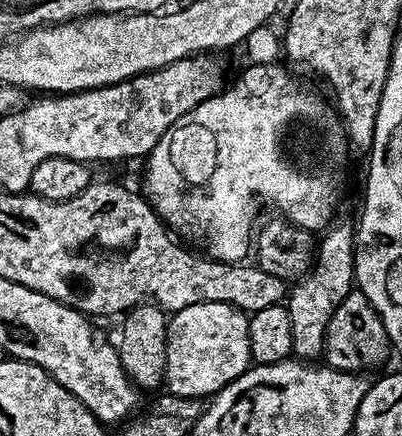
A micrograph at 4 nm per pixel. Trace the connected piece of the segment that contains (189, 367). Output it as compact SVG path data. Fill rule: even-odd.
M200 302L169 317L165 387L175 396L209 398L251 367L247 313L224 302Z

